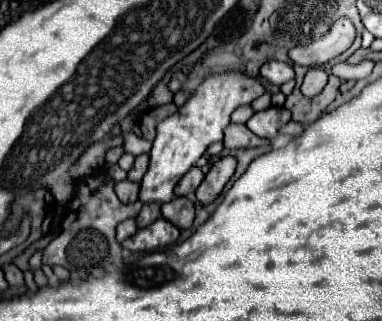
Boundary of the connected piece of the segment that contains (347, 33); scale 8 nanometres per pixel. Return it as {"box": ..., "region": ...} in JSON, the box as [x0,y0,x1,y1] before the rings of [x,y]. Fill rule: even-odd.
{"box":[289,17,355,67],"region":[[[341,17],[333,23],[333,27],[329,27],[329,31],[321,39],[315,39],[305,47],[293,47],[289,51],[289,59],[299,65],[319,67],[335,59],[343,51],[347,51],[353,39],[355,39],[355,25],[351,23],[351,19]]]}

